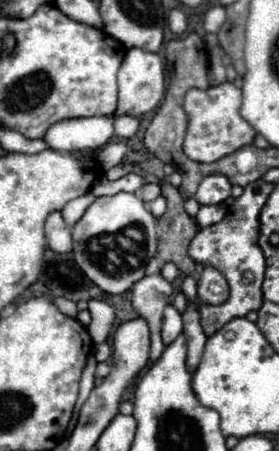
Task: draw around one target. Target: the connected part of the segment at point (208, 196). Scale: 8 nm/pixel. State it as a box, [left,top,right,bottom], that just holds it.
[195,174,231,204]

